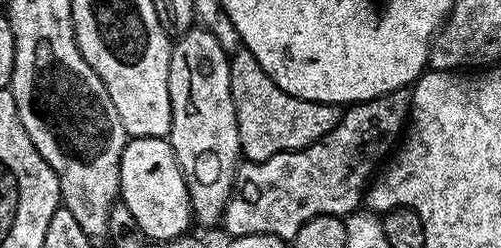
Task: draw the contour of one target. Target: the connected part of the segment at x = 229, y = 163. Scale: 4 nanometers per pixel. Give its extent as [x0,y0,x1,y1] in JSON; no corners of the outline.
[168,25,240,226]

